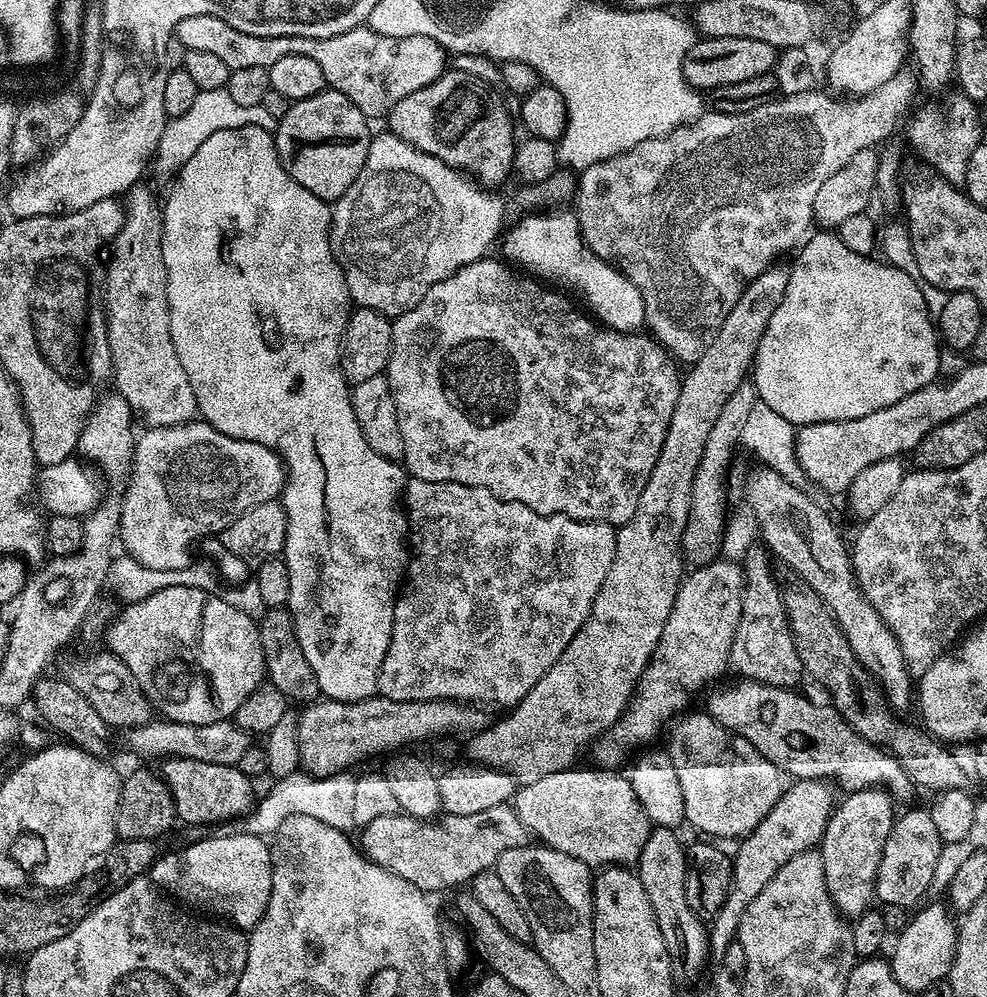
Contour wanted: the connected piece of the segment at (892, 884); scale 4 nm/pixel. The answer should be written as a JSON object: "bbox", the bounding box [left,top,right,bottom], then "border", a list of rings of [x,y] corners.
{"bbox":[875,807,941,910],"border":[[[927,807],[901,811],[890,826],[886,846],[882,846],[882,858],[876,871],[875,899],[881,905],[889,903],[907,910],[915,909],[928,896],[928,887],[934,878],[934,866],[938,863],[941,847],[934,818]]]}

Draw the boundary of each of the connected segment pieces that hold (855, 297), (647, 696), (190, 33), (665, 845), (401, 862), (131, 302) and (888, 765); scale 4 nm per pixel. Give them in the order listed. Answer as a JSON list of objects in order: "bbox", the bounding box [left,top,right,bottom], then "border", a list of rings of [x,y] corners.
[{"bbox":[754,230,942,426],"border":[[[832,230],[813,231],[799,245],[795,256],[796,261],[791,261],[788,270],[790,282],[786,282],[786,294],[782,297],[782,302],[778,302],[778,310],[774,310],[770,323],[766,325],[766,334],[762,334],[762,342],[758,342],[754,361],[754,383],[759,403],[770,406],[770,410],[775,410],[777,414],[782,414],[782,418],[786,418],[786,422],[793,426],[853,420],[866,414],[874,414],[874,410],[894,406],[894,402],[906,398],[906,394],[922,390],[922,386],[933,383],[939,377],[939,354],[942,344],[938,339],[938,328],[934,318],[928,313],[926,298],[922,298],[921,281],[917,277],[906,274],[906,270],[896,268],[883,259],[854,254],[854,250],[850,250],[850,246],[846,246],[846,242],[842,242],[839,235]]]},{"bbox":[595,558,744,769],"border":[[[717,558],[708,564],[693,567],[681,580],[674,598],[674,610],[670,610],[670,618],[666,618],[666,626],[662,626],[662,638],[636,687],[636,695],[632,697],[624,715],[595,741],[599,767],[619,769],[619,764],[625,763],[624,755],[631,748],[640,750],[651,745],[648,743],[659,734],[660,723],[668,719],[671,721],[681,711],[679,708],[687,702],[688,692],[696,692],[704,687],[707,689],[716,682],[711,680],[729,671],[730,646],[742,614],[744,570],[737,561],[735,564],[732,560],[724,559]]]},{"bbox":[174,14,446,118],"border":[[[194,14],[178,22],[174,35],[186,50],[203,50],[215,54],[233,69],[242,66],[262,66],[268,69],[274,66],[274,62],[278,62],[278,58],[286,58],[286,54],[303,54],[306,58],[314,58],[322,74],[326,74],[328,88],[346,94],[346,98],[350,98],[350,102],[354,102],[354,106],[358,106],[358,110],[362,110],[362,114],[369,118],[387,117],[392,108],[398,106],[402,98],[406,98],[406,94],[414,94],[414,90],[430,86],[430,82],[434,82],[446,71],[446,53],[441,44],[434,42],[434,38],[390,38],[367,26],[351,28],[330,38],[259,36],[234,30],[234,26],[230,26],[230,22],[222,22],[222,18],[214,18],[210,14]]]},{"bbox":[638,826,710,981],"border":[[[659,826],[649,831],[638,861],[638,875],[642,890],[646,890],[646,898],[650,898],[650,906],[654,906],[658,930],[662,930],[668,956],[672,959],[672,975],[680,981],[694,979],[703,970],[704,963],[710,960],[710,953],[705,921],[696,916],[694,910],[690,910],[690,902],[686,902],[684,883],[688,873],[688,861],[685,845],[680,845],[676,834],[671,828]]]},{"bbox":[358,803,530,894],"border":[[[511,803],[478,814],[445,815],[443,820],[444,824],[436,824],[440,822],[419,820],[401,811],[386,814],[359,829],[358,847],[370,862],[382,866],[382,870],[406,878],[406,882],[418,886],[418,890],[435,894],[443,888],[467,885],[473,876],[495,869],[498,858],[502,858],[506,850],[514,850],[530,840],[528,828],[522,826]]]},{"bbox":[104,182,198,428],"border":[[[139,182],[128,189],[124,205],[124,225],[110,245],[112,257],[106,260],[106,283],[104,286],[104,310],[108,314],[108,337],[114,367],[114,388],[132,407],[133,413],[145,420],[148,428],[165,428],[188,424],[197,419],[198,409],[190,378],[178,362],[178,350],[174,350],[174,338],[170,338],[170,310],[168,309],[168,275],[162,258],[160,225],[162,208],[156,204],[156,196]]]},{"bbox":[707,678,914,801],"border":[[[743,678],[735,682],[737,684],[728,684],[725,688],[713,687],[707,693],[707,715],[729,728],[735,736],[746,738],[746,742],[781,773],[788,775],[789,772],[789,777],[798,780],[827,778],[836,782],[840,779],[839,787],[848,792],[883,788],[897,801],[911,798],[914,785],[906,770],[902,770],[889,752],[856,733],[835,708],[807,700],[800,690]]]}]

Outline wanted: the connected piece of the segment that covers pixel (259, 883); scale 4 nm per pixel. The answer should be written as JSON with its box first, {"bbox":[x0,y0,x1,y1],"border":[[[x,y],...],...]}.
{"bbox":[148,832,273,930],"border":[[[233,832],[233,834],[222,834],[220,836],[212,836],[210,838],[204,838],[202,840],[198,840],[186,847],[182,850],[178,850],[176,852],[170,852],[166,855],[164,853],[159,855],[152,864],[148,871],[148,878],[156,887],[162,889],[165,893],[169,895],[175,896],[174,893],[182,900],[194,905],[200,906],[202,908],[206,908],[212,912],[216,912],[222,916],[225,921],[228,921],[230,924],[241,930],[251,930],[258,921],[261,920],[262,914],[265,913],[266,906],[269,905],[270,900],[270,889],[273,885],[273,864],[272,864],[272,851],[271,845],[261,836],[258,835],[250,835],[248,833],[242,832]]]}

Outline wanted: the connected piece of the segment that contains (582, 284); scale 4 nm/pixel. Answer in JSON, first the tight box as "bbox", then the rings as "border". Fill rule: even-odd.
{"bbox":[503,206,646,333],"border":[[[556,206],[551,210],[533,210],[521,215],[521,220],[509,232],[507,229],[503,233],[503,259],[541,282],[547,282],[573,297],[581,296],[588,303],[587,311],[605,327],[619,332],[639,333],[646,321],[638,286],[634,286],[634,282],[623,276],[614,265],[607,264],[588,249],[580,233],[575,211],[568,209],[567,212],[566,209]]]}

